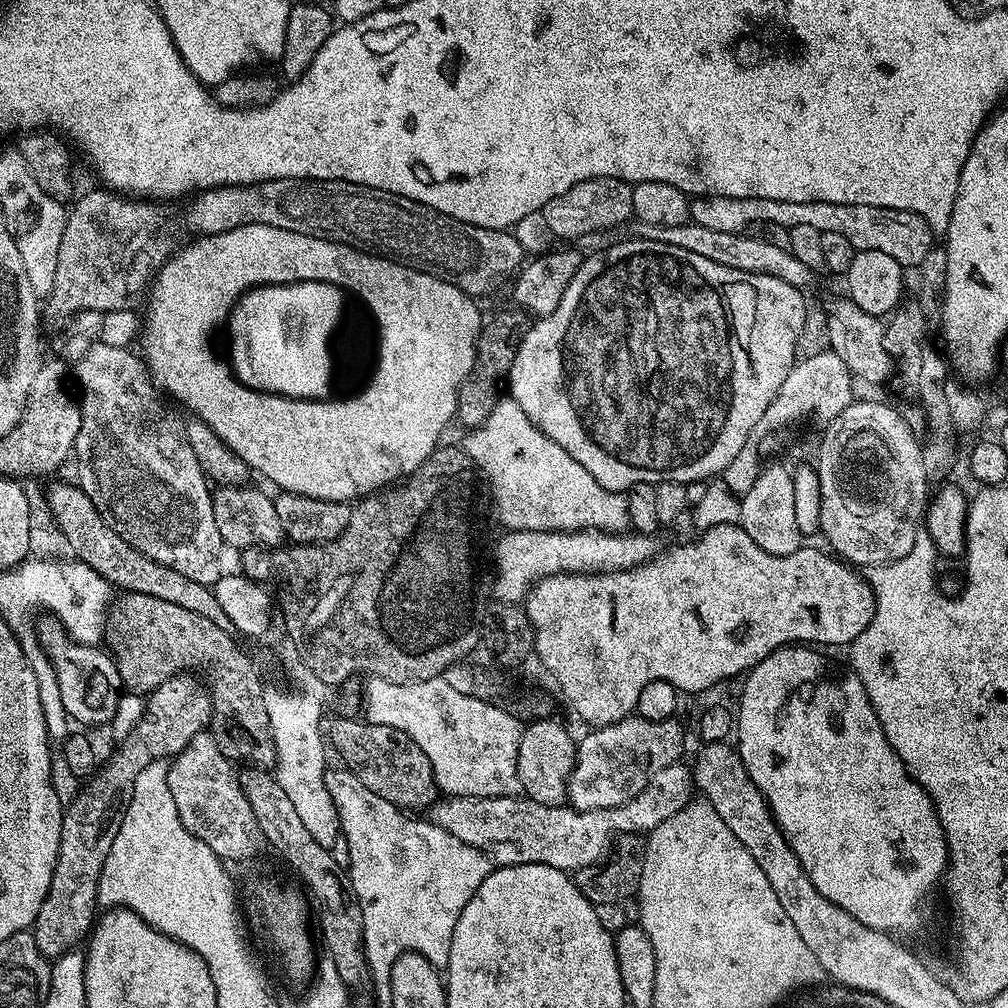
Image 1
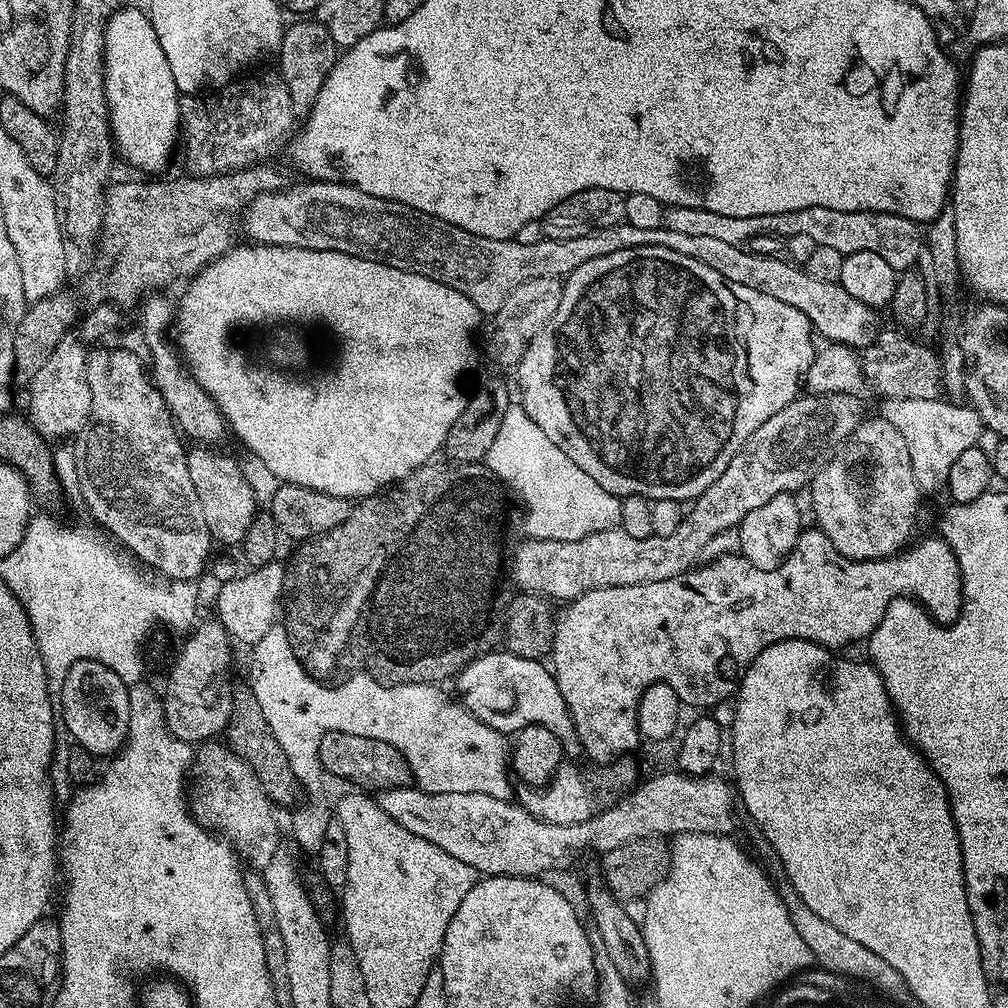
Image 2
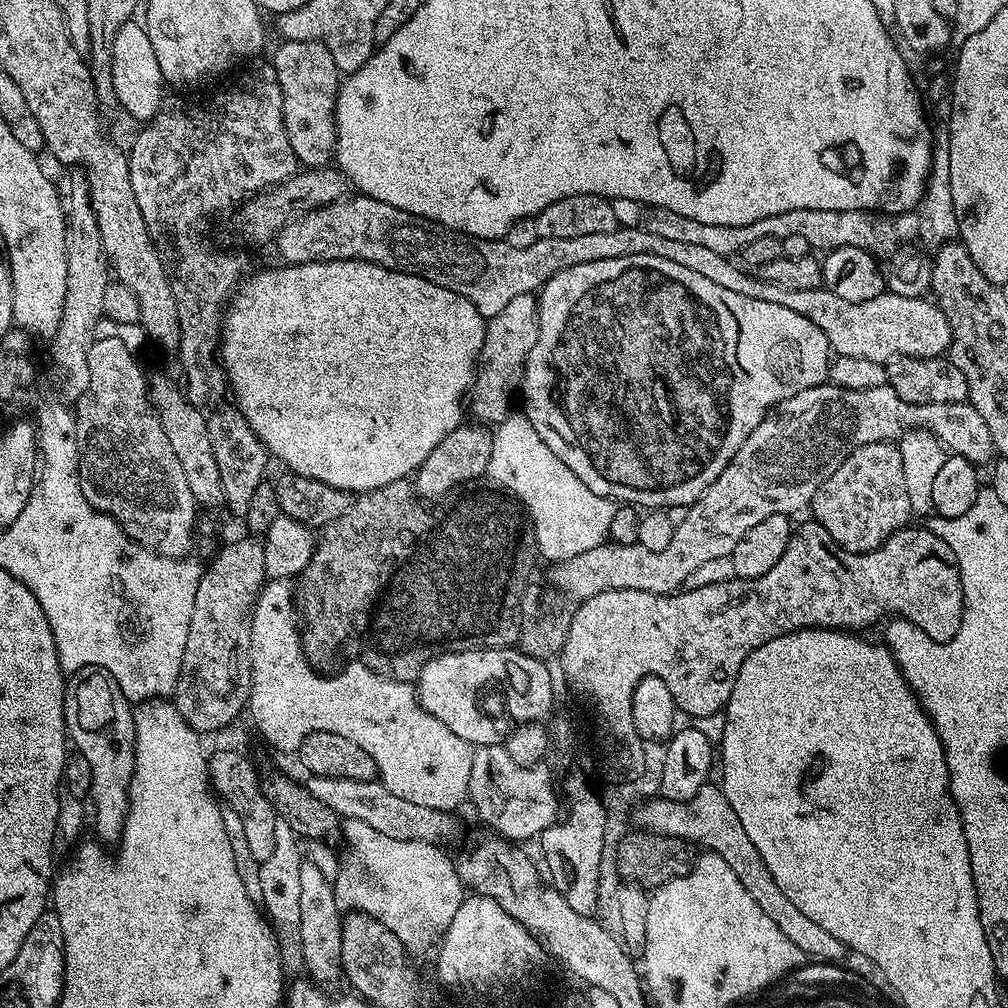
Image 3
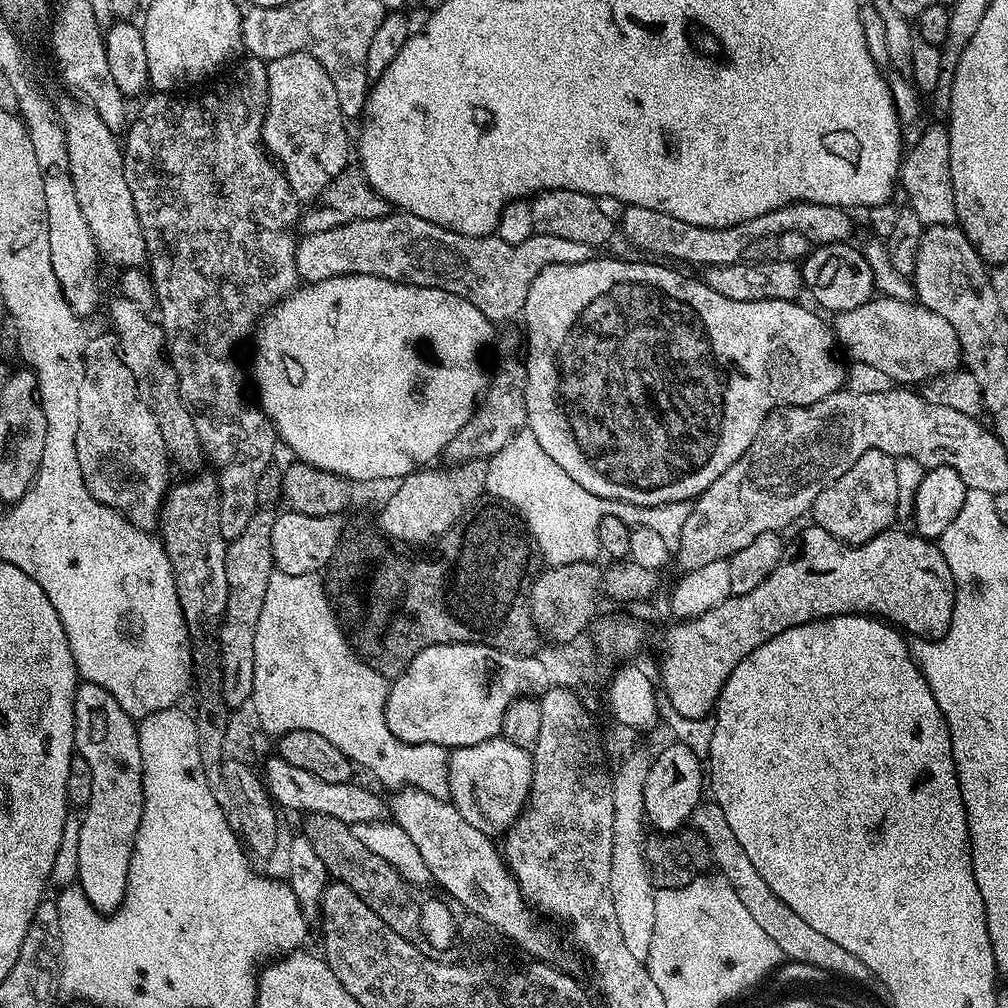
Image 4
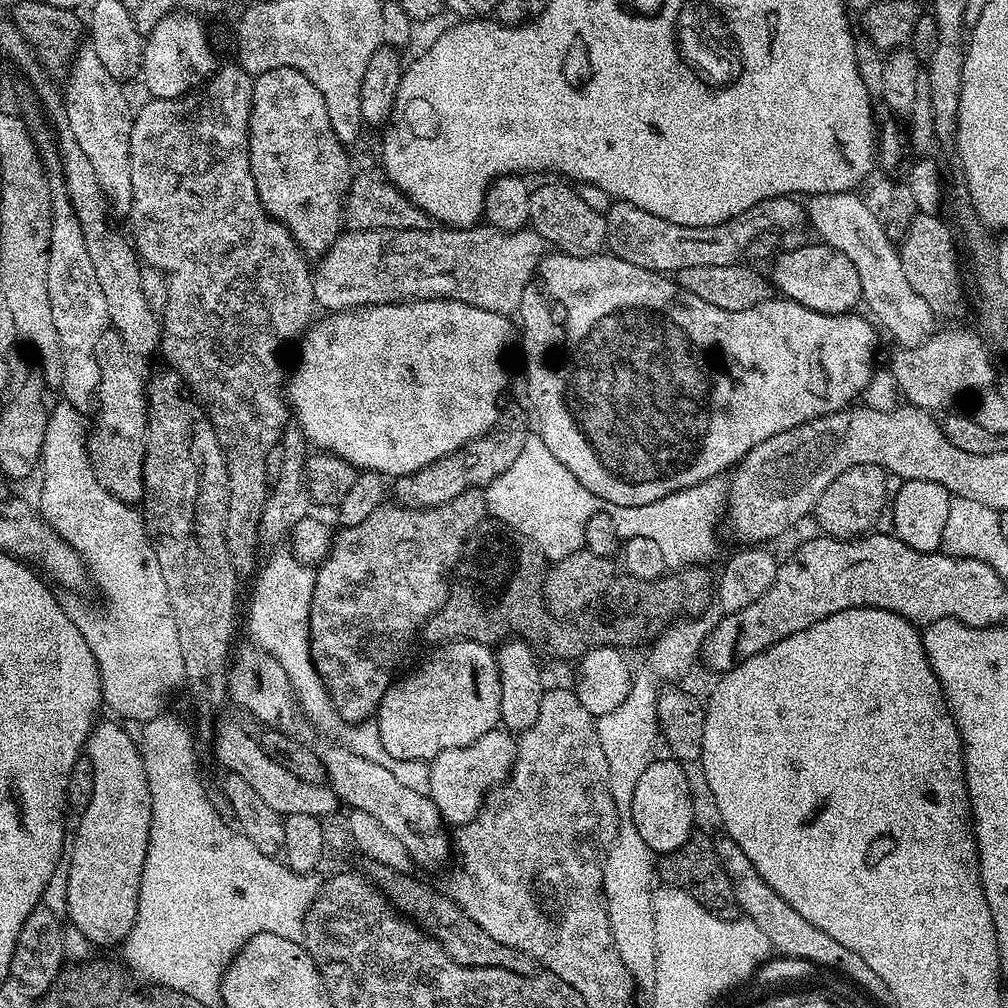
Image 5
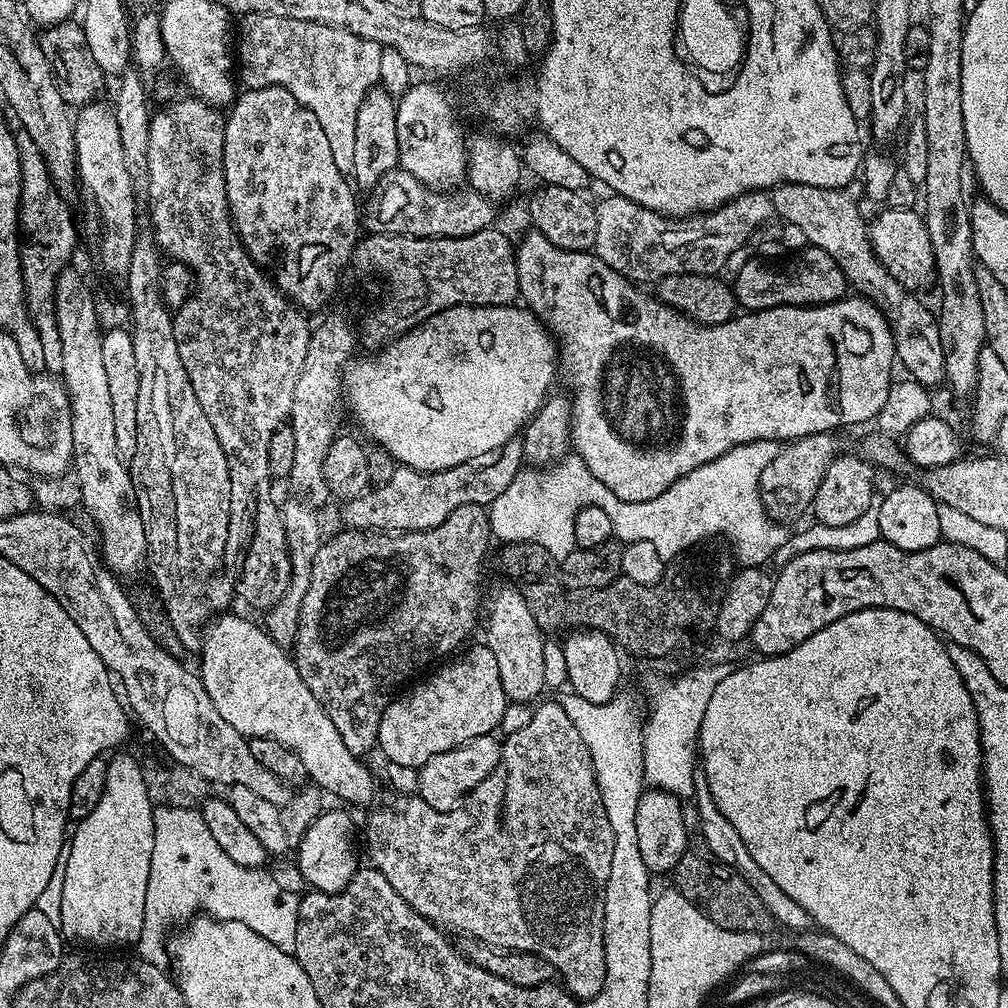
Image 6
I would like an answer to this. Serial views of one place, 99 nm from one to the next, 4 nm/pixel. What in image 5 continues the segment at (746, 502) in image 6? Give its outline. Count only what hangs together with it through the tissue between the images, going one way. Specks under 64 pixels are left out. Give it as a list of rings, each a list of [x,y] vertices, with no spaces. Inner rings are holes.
[[[720,478],[707,480],[686,490],[666,494],[666,498],[658,498],[658,502],[646,502],[646,506],[604,504],[602,508],[602,502],[595,496],[592,499],[592,513],[598,514],[603,510],[610,514],[621,541],[650,538],[658,542],[665,569],[688,568],[691,564],[704,566],[716,552],[716,523],[719,520],[721,523],[726,508],[726,484],[722,481]]]

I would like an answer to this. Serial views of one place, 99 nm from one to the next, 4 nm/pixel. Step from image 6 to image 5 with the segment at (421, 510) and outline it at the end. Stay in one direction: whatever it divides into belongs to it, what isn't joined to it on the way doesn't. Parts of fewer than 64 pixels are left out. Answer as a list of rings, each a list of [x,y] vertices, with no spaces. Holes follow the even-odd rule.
[[[505,407],[491,432],[476,437],[465,448],[446,454],[425,468],[419,468],[417,472],[395,477],[395,503],[405,508],[433,508],[450,502],[450,498],[458,498],[458,494],[471,488],[487,488],[490,482],[494,482],[494,478],[498,478],[498,474],[506,474],[506,470],[510,470],[518,454],[522,454],[522,446],[526,446],[529,435],[530,428],[523,410]]]

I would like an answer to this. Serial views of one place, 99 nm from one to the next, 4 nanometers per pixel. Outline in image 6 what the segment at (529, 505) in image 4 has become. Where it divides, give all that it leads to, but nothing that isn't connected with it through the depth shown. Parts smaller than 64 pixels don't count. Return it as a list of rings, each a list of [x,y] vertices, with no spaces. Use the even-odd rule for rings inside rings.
[[[548,466],[530,471],[534,472],[521,470],[488,508],[492,535],[504,544],[537,544],[555,560],[563,562],[577,549],[574,538],[574,518],[578,518],[576,492],[568,492],[566,484],[560,484],[560,476],[546,476]]]

